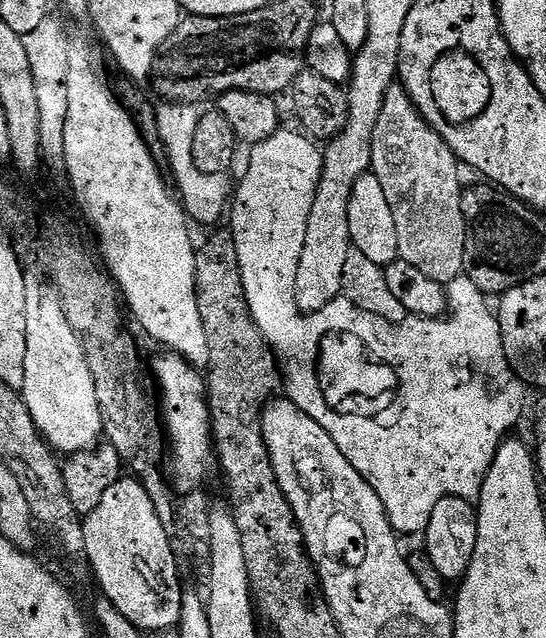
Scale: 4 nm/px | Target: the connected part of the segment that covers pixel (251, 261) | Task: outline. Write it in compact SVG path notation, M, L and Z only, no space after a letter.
M280 130L265 142L254 145L250 149L251 165L233 192L229 231L237 246L245 298L249 302L253 322L257 322L257 330L261 330L265 342L278 359L281 380L289 399L305 410L305 414L309 414L309 418L313 418L313 422L317 422L333 442L337 442L337 450L349 458L349 466L353 466L353 470L357 470L357 474L377 490L377 498L381 498L396 533L423 534L441 498L456 496L462 500L478 501L499 445L514 433L511 431L515 423L523 416L528 389L507 361L499 318L492 305L491 308L487 305L488 297L464 274L446 285L449 305L446 316L437 320L411 316L401 322L403 328L387 328L387 336L363 336L379 357L390 361L399 371L402 397L398 405L384 415L369 418L347 418L345 414L329 408L320 373L318 376L311 372L311 364L321 360L322 338L315 336L315 328L319 328L319 324L315 324L315 320L303 320L307 313L301 311L295 301L297 262L305 246L309 214L323 173L323 152L314 139L296 131Z

